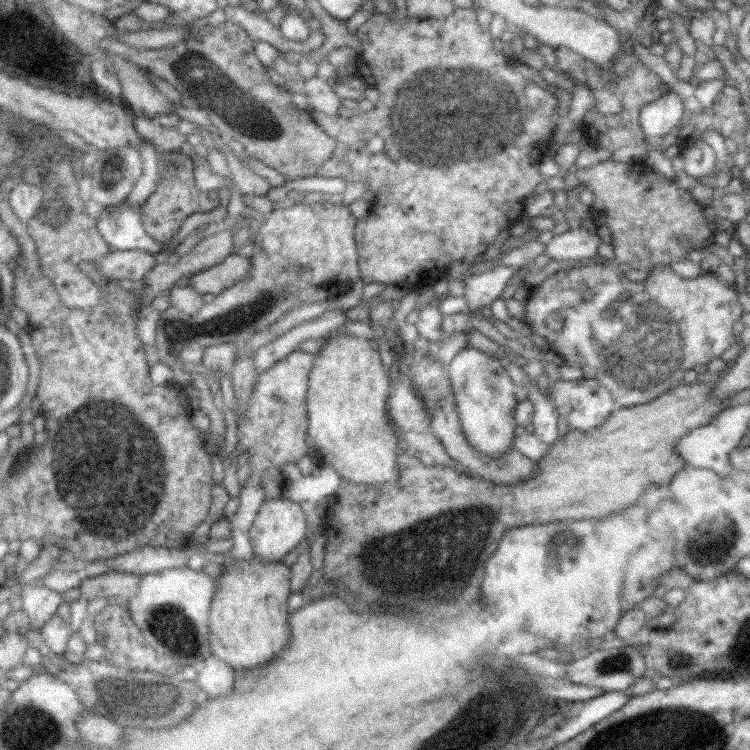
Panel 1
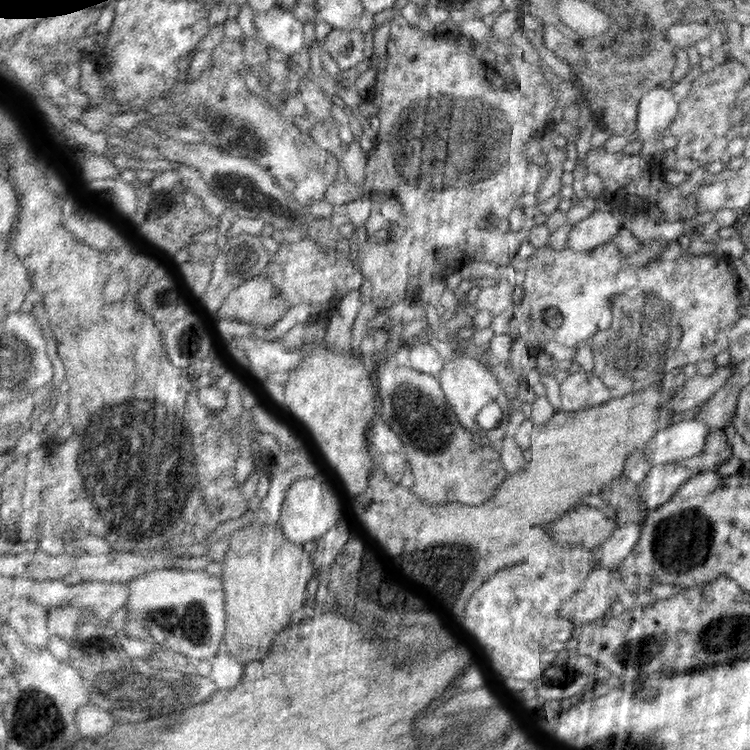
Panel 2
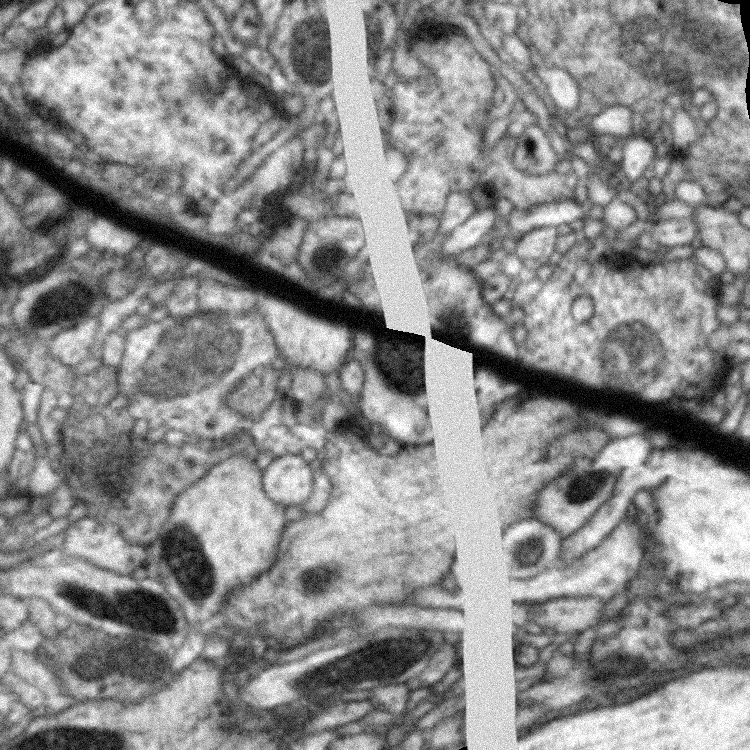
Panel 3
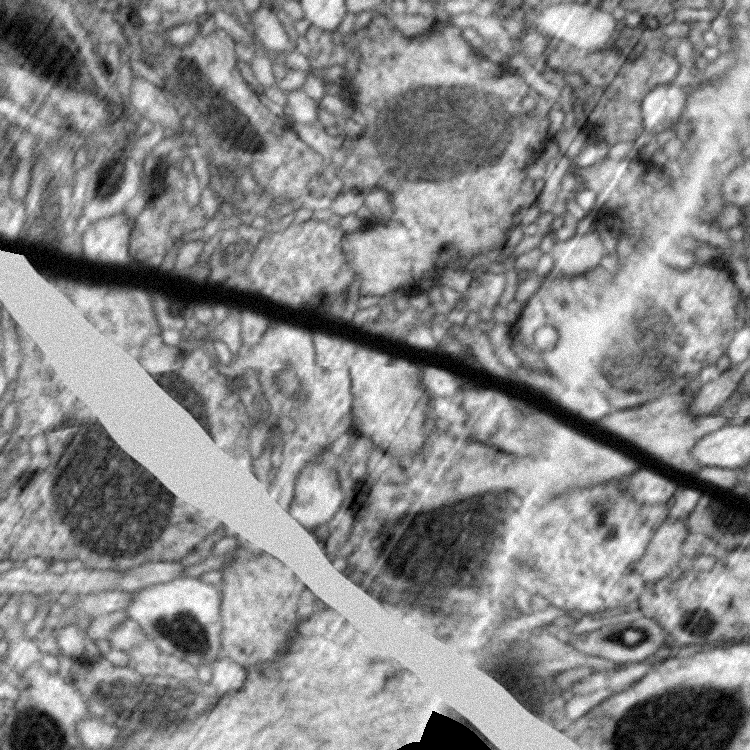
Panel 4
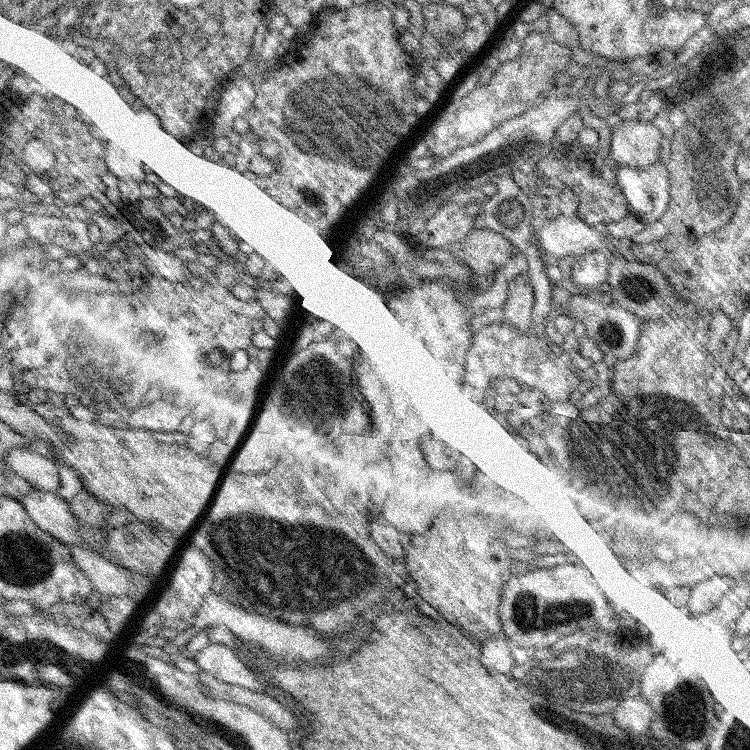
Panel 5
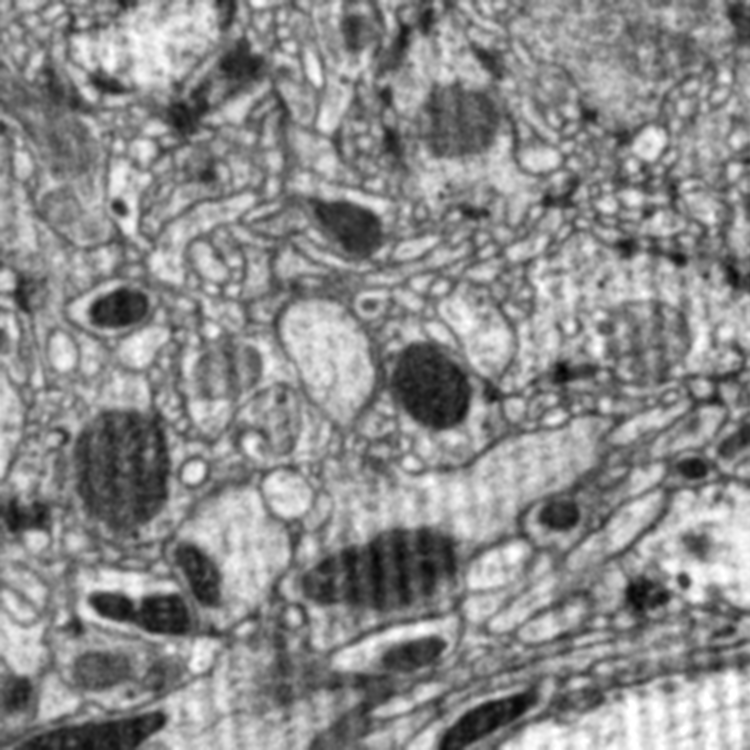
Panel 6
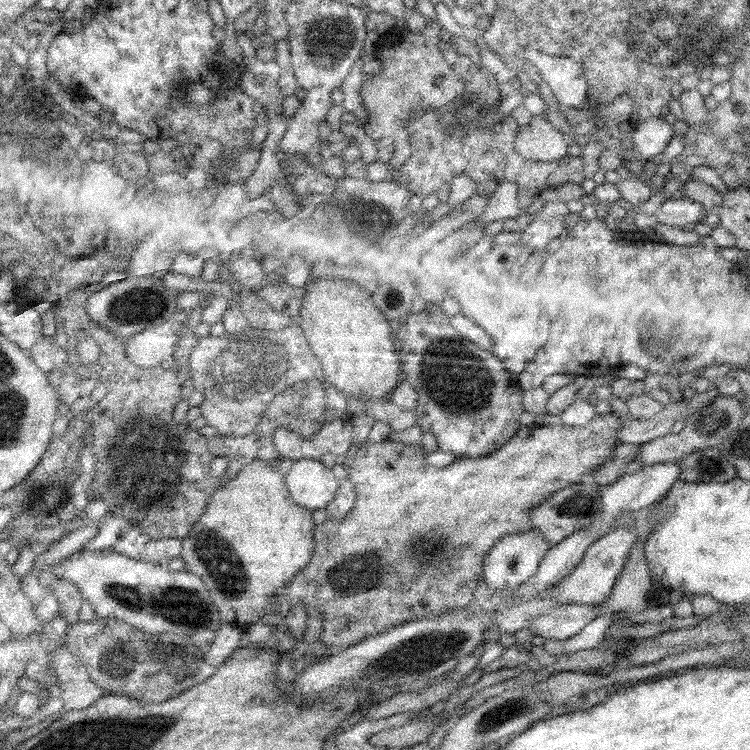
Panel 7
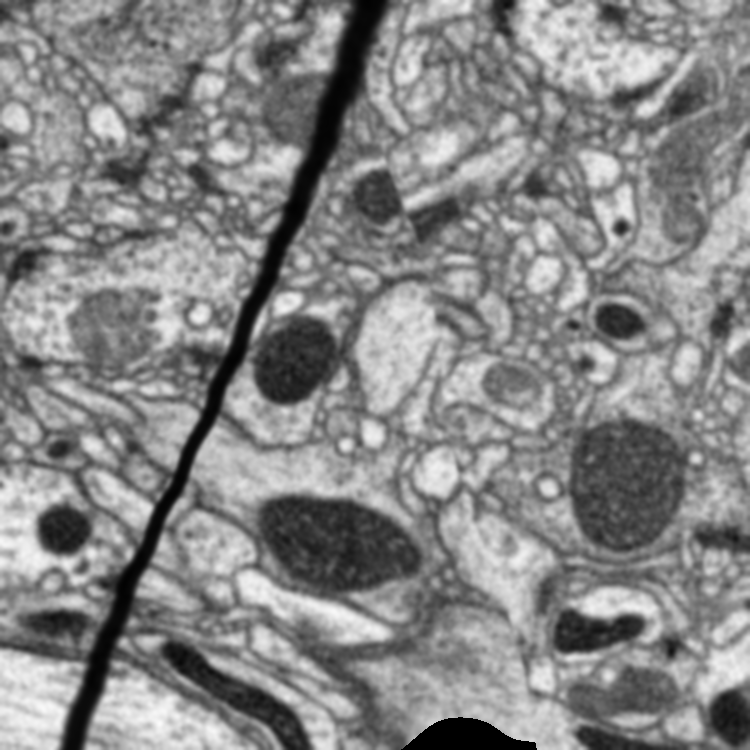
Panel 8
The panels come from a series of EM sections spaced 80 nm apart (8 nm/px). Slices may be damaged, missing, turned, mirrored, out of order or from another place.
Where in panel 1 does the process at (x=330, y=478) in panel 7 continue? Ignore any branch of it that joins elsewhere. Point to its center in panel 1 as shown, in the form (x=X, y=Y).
(x=280, y=525)

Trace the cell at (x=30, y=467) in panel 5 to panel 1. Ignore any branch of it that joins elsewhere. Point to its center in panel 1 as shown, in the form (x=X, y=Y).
(x=709, y=447)

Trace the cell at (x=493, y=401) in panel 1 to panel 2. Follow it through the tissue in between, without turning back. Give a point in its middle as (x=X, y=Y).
(x=466, y=382)

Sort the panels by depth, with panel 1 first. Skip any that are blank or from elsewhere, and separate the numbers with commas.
1, 4, 2, 5, 8, 6, 7, 3

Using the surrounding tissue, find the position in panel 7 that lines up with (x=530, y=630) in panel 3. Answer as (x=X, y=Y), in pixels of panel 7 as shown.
(x=510, y=638)

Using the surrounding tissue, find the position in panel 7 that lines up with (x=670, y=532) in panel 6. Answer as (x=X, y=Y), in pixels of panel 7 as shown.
(x=695, y=526)

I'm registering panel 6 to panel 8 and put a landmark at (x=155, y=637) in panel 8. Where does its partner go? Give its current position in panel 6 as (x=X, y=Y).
(x=568, y=666)

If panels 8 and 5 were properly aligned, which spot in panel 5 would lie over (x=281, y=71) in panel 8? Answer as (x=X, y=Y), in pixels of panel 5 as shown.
(x=302, y=78)

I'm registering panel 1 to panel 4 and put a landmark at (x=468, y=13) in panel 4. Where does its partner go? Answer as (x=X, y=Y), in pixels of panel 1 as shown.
(x=479, y=2)

